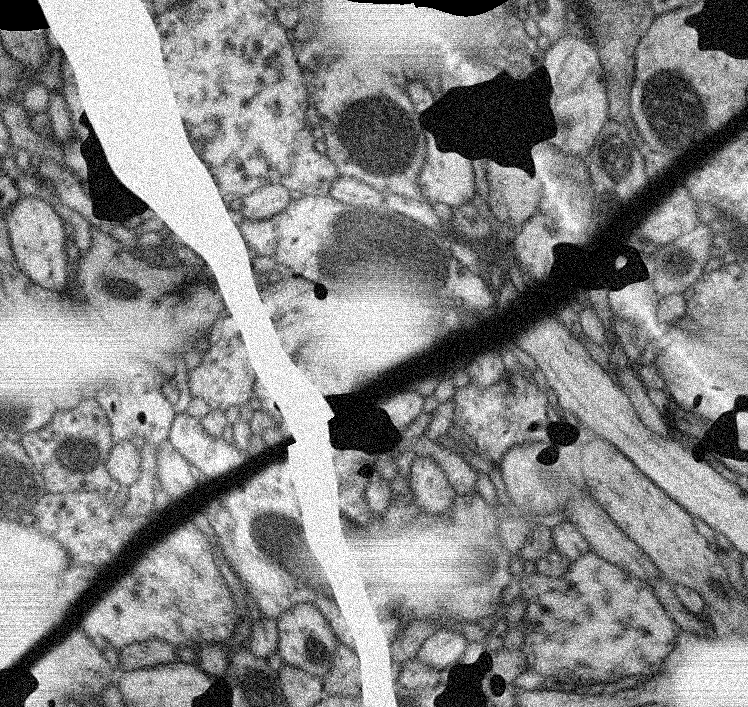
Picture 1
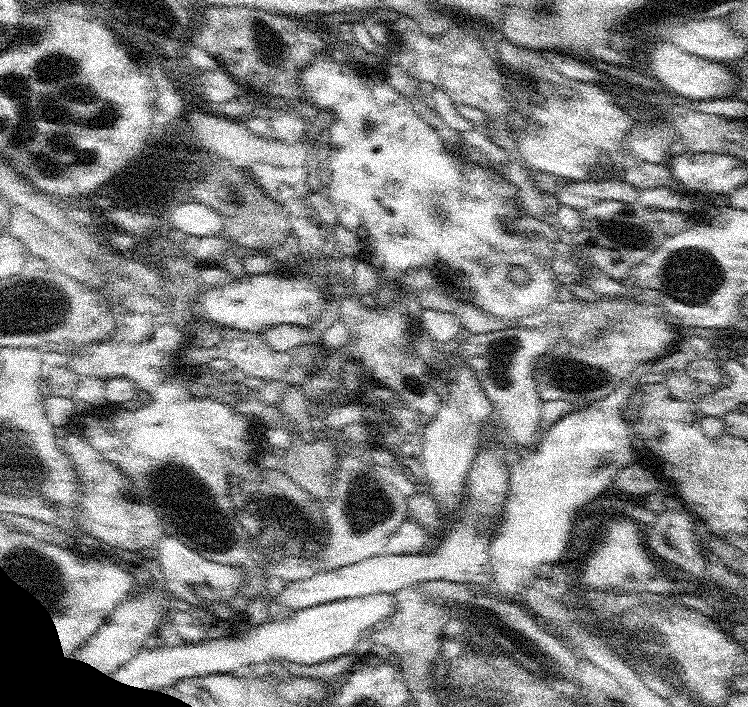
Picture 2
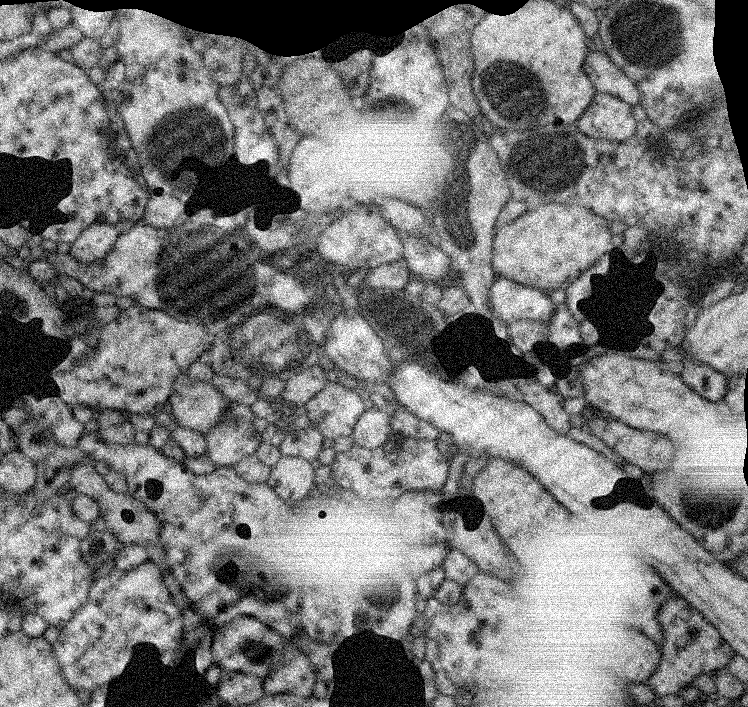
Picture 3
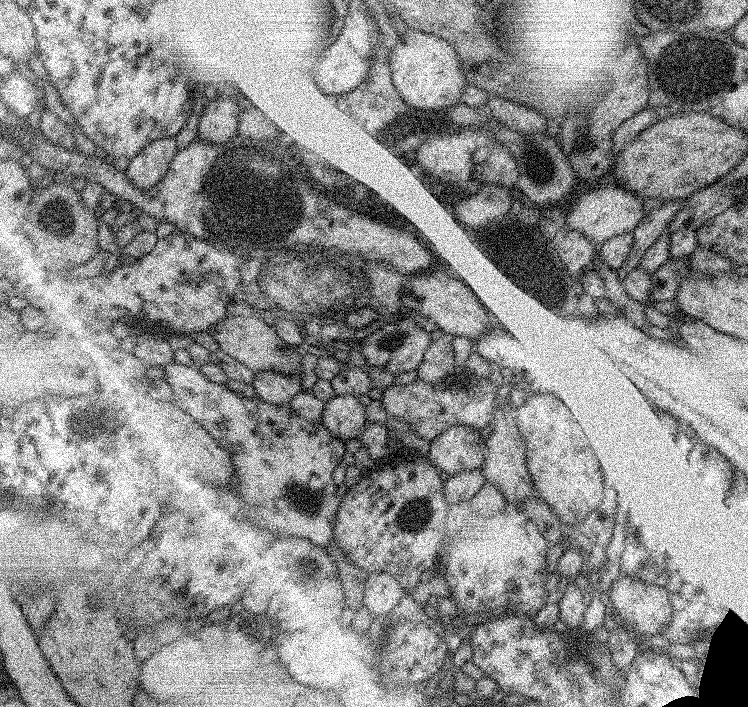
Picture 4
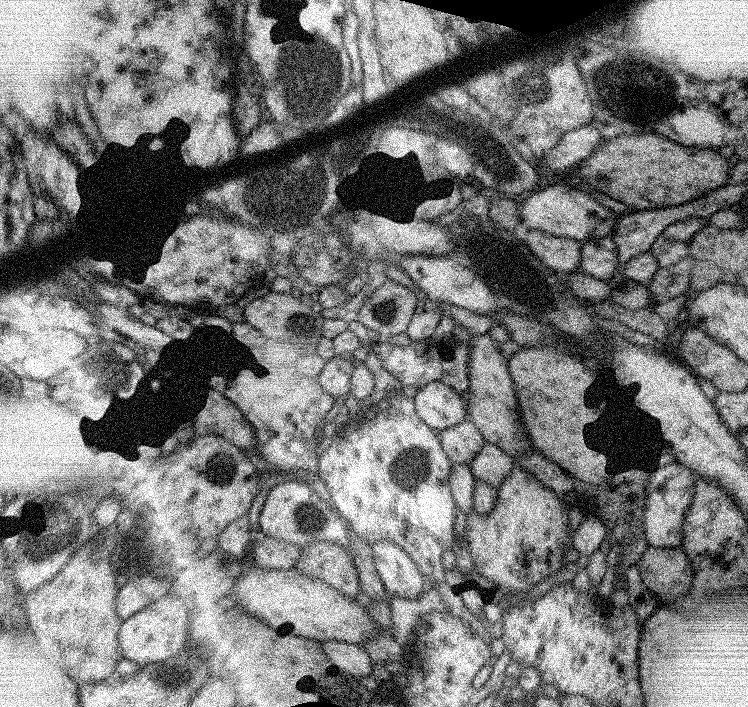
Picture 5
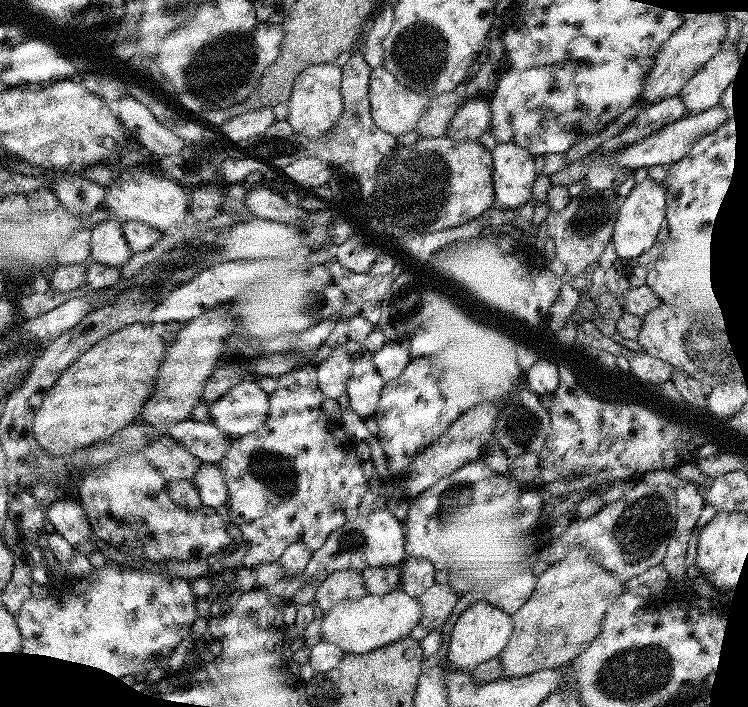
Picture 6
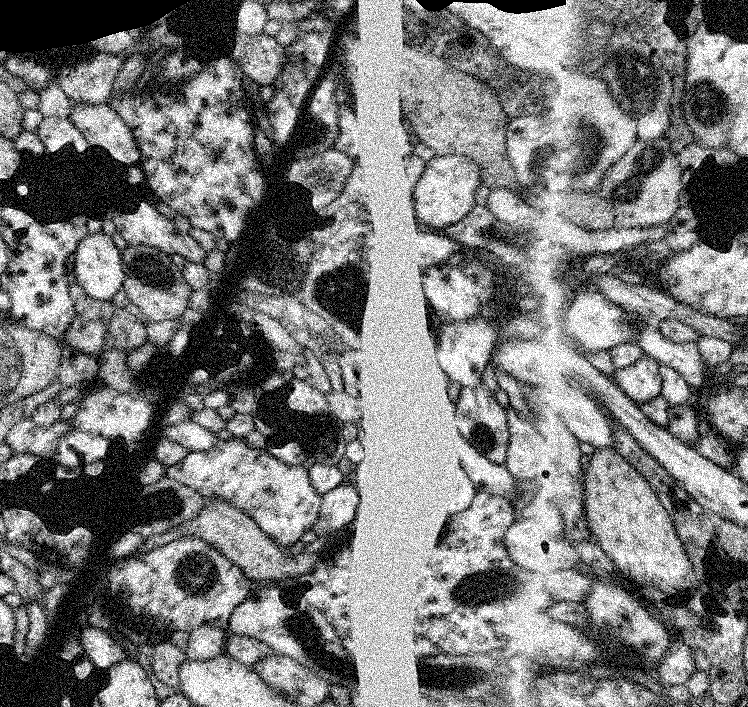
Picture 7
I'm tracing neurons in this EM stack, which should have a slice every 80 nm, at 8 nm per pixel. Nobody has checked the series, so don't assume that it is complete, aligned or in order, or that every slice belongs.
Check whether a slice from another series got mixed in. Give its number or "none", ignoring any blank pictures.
2

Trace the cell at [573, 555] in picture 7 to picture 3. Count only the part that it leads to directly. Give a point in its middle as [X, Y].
[420, 560]

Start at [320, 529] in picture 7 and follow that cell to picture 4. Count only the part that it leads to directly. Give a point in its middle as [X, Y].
[345, 416]

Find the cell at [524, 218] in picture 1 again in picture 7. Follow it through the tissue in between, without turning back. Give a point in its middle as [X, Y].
[447, 189]

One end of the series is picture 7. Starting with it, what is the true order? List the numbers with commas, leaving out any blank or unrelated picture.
7, 6, 5, 4, 3, 1

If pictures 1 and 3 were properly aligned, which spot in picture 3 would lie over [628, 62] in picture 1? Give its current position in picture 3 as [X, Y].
[463, 52]

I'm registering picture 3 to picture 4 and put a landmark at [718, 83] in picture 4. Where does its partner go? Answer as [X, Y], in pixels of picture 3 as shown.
[572, 175]

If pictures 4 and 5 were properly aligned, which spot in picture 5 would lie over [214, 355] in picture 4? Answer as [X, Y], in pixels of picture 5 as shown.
[235, 326]

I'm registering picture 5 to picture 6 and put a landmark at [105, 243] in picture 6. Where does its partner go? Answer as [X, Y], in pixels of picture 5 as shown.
[605, 266]

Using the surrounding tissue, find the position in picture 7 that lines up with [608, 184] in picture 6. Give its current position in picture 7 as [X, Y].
[141, 242]

